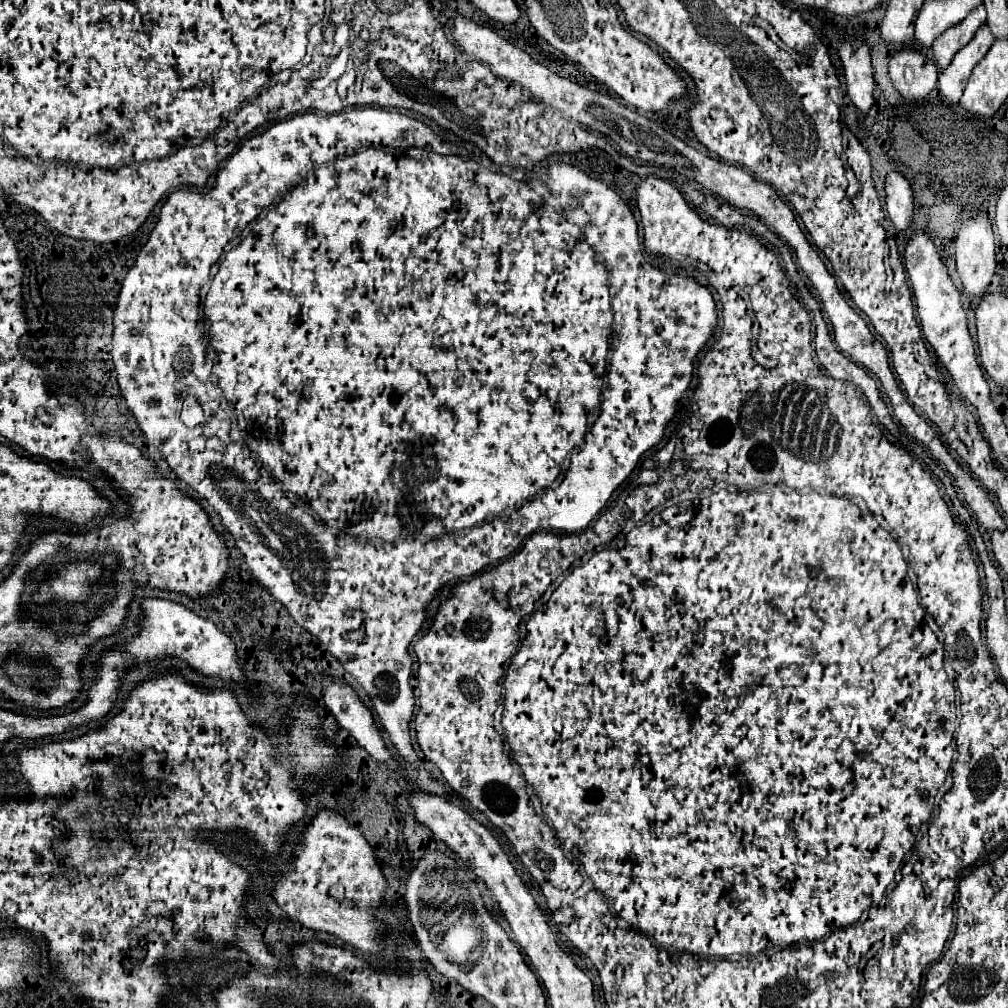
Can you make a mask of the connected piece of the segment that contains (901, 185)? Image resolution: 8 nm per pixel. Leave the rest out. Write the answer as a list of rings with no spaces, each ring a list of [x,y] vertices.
[[[897,171],[887,173],[885,195],[887,195],[885,207],[893,225],[899,231],[905,231],[911,225],[911,215],[913,215],[913,191],[909,181]]]

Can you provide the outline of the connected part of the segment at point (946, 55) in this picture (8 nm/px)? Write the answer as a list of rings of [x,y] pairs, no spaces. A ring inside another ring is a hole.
[[[979,5],[975,7],[961,23],[949,27],[947,31],[943,31],[931,45],[933,49],[933,59],[935,63],[943,69],[947,67],[947,63],[951,63],[953,55],[971,41],[971,37],[975,35],[975,31],[979,29],[979,25],[985,23],[985,7]]]

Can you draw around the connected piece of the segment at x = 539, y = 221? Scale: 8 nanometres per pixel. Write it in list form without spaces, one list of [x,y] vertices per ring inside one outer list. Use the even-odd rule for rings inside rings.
[[[373,107],[343,109],[339,113],[295,115],[295,119],[291,117],[287,121],[279,121],[263,135],[245,141],[239,147],[239,151],[231,155],[227,163],[219,169],[215,187],[211,191],[195,193],[187,189],[177,189],[169,195],[169,199],[161,207],[159,223],[155,225],[149,241],[137,255],[135,265],[131,267],[131,271],[123,281],[113,317],[115,331],[113,331],[113,351],[111,351],[119,379],[119,389],[147,441],[163,453],[163,457],[167,459],[169,467],[173,469],[179,481],[189,485],[199,497],[207,499],[215,507],[215,511],[223,519],[223,525],[235,537],[237,547],[245,555],[245,561],[253,577],[265,589],[269,589],[269,593],[277,601],[285,605],[291,617],[303,629],[315,635],[327,647],[327,651],[343,663],[349,675],[353,675],[363,685],[363,689],[369,693],[373,701],[373,707],[379,715],[383,729],[389,733],[391,743],[397,747],[401,759],[409,765],[419,763],[419,757],[413,751],[409,737],[409,723],[413,719],[413,709],[415,709],[413,689],[409,685],[411,663],[413,663],[409,655],[409,645],[427,619],[425,613],[427,603],[431,603],[433,597],[443,587],[447,585],[453,587],[459,581],[477,575],[491,563],[507,559],[519,549],[525,537],[529,537],[539,529],[565,531],[565,533],[583,531],[593,521],[593,517],[605,507],[611,493],[629,477],[629,473],[639,463],[639,457],[661,441],[667,423],[675,415],[677,401],[683,397],[683,393],[691,383],[693,359],[711,339],[717,325],[715,301],[711,291],[695,283],[693,277],[675,273],[673,269],[661,269],[659,265],[649,263],[647,255],[641,251],[637,221],[631,209],[605,183],[599,183],[573,165],[564,163],[551,165],[545,173],[547,177],[545,185],[547,191],[553,191],[553,205],[563,211],[559,213],[553,207],[545,205],[543,197],[539,197],[525,183],[513,181],[503,173],[493,173],[481,167],[477,161],[465,161],[455,155],[443,157],[433,151],[427,151],[427,149],[439,149],[439,143],[441,139],[437,139],[433,129],[427,127],[425,123],[417,119],[407,119],[407,115],[397,111],[385,111]],[[267,207],[269,207],[267,215],[263,219],[257,219],[259,213]],[[243,231],[245,235],[241,243],[223,255],[211,291],[207,293],[205,299],[205,327],[209,333],[207,335],[201,317],[201,301],[199,301],[201,287],[207,283],[209,269],[213,263],[217,263],[217,259],[225,251],[225,245],[235,237],[239,237]],[[611,309],[613,309],[613,341],[611,341],[613,353],[605,371],[605,359],[611,337]],[[209,345],[215,353],[213,373],[217,373],[219,377],[219,387],[223,389],[227,401],[233,405],[239,417],[239,425],[245,431],[245,443],[251,447],[251,451],[255,451],[263,459],[263,463],[261,459],[253,457],[247,449],[231,441],[229,421],[225,423],[225,417],[223,421],[219,421],[223,423],[223,427],[201,425],[199,429],[189,429],[179,419],[183,401],[187,393],[191,393],[189,369],[203,369],[207,361],[205,351]],[[595,403],[599,403],[601,413],[587,427],[587,417],[595,409]],[[539,413],[545,413],[541,419],[541,431],[529,431],[527,427],[539,427]],[[569,451],[573,451],[571,465],[563,475],[563,481],[543,491],[547,485],[551,485],[557,479],[557,475],[561,475],[559,467],[563,467],[563,459],[567,457]]]

